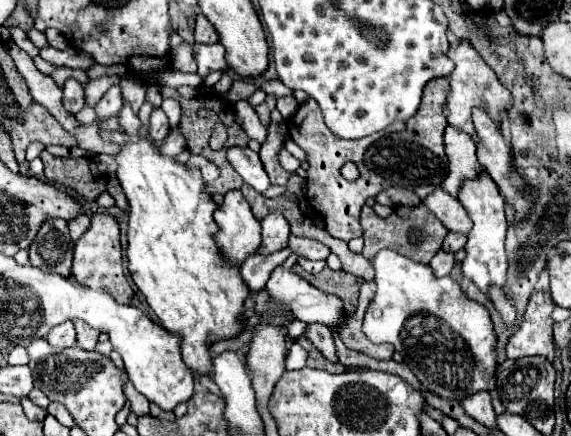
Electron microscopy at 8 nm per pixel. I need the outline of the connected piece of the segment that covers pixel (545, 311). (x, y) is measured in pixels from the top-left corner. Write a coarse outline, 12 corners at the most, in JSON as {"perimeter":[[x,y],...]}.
{"perimeter":[[550,292],[530,296],[508,358],[554,360]]}

